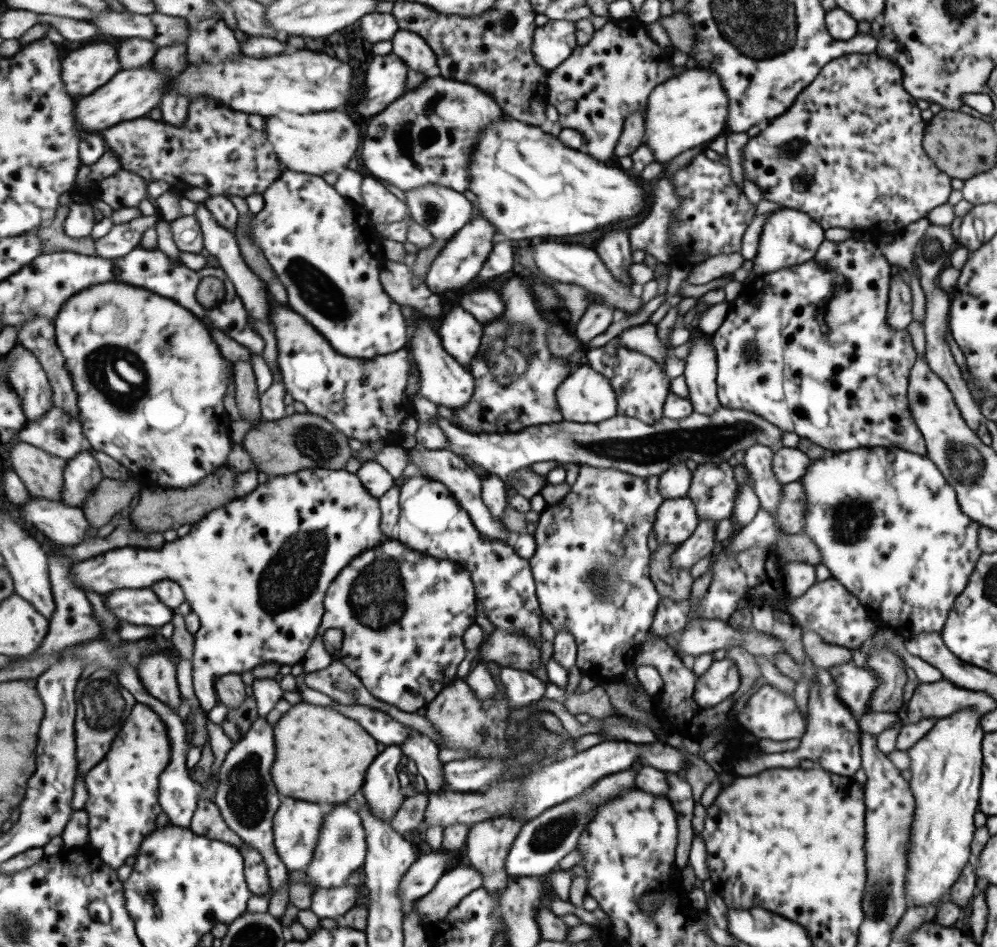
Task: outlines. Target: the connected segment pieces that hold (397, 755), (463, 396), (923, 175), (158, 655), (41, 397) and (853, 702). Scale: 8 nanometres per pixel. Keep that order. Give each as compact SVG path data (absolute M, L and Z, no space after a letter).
M387 745L375 764L371 764L367 784L363 786L363 795L372 811L389 824L407 797L403 790L403 754L400 745Z
M423 315L417 317L411 333L409 352L415 360L419 371L419 396L433 402L436 406L445 406L450 410L463 406L472 395L473 377L465 366L459 365L449 354L445 353L440 337L433 328L430 320Z
M875 51L871 54L845 54L839 58L830 60L821 67L818 75L795 97L793 104L776 116L774 120L761 125L757 135L748 138L742 148L742 173L744 180L750 180L761 191L761 198L776 202L781 207L791 208L803 212L809 218L816 220L823 231L827 228L839 228L847 231L869 229L876 234L885 234L889 237L897 237L903 229L912 222L926 218L935 206L946 203L947 196L951 192L950 177L941 172L926 155L922 147L922 138L926 122L919 115L919 108L915 105L915 99L909 96L903 88L901 69L890 60L877 56Z
M165 651L150 652L142 658L138 673L147 692L177 711L183 702L179 684L177 684L177 661L169 660L165 656Z
M23 345L15 346L7 356L8 378L22 398L27 418L43 418L53 408L54 392L42 362Z
M851 660L845 664L832 666L828 671L835 683L835 696L841 700L841 704L847 710L850 710L850 713L856 719L865 714L867 706L869 706L869 700L871 700L871 693L877 688L878 678L876 678L876 674L866 666L857 667L853 665Z

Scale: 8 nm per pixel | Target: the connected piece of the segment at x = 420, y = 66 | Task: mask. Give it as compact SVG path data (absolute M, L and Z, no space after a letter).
M401 29L395 34L391 42L393 44L393 53L400 56L411 69L423 75L435 72L435 55L419 34Z

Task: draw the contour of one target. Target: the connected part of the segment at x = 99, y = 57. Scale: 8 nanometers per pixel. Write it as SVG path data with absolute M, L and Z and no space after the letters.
M88 42L63 60L62 79L73 98L86 97L105 86L117 72L121 72L117 48L107 42L91 46Z

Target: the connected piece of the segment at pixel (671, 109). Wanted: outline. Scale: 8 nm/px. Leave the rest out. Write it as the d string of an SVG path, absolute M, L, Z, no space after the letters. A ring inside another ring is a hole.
M693 66L691 68L695 68L695 70L685 70L679 76L673 76L671 80L666 80L655 86L646 100L646 109L642 115L645 122L645 144L651 148L657 162L667 162L673 156L695 148L704 142L711 142L715 137L726 132L728 98L725 96L717 73L711 69L699 69Z

